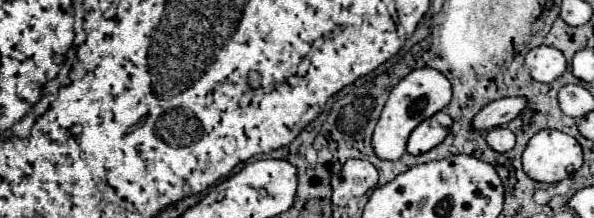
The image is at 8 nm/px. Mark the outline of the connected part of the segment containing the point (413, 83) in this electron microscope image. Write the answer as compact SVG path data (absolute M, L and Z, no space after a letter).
M419 68L409 72L389 94L381 118L373 132L373 150L381 160L397 160L405 154L405 144L415 126L443 110L451 102L451 82L435 68Z

